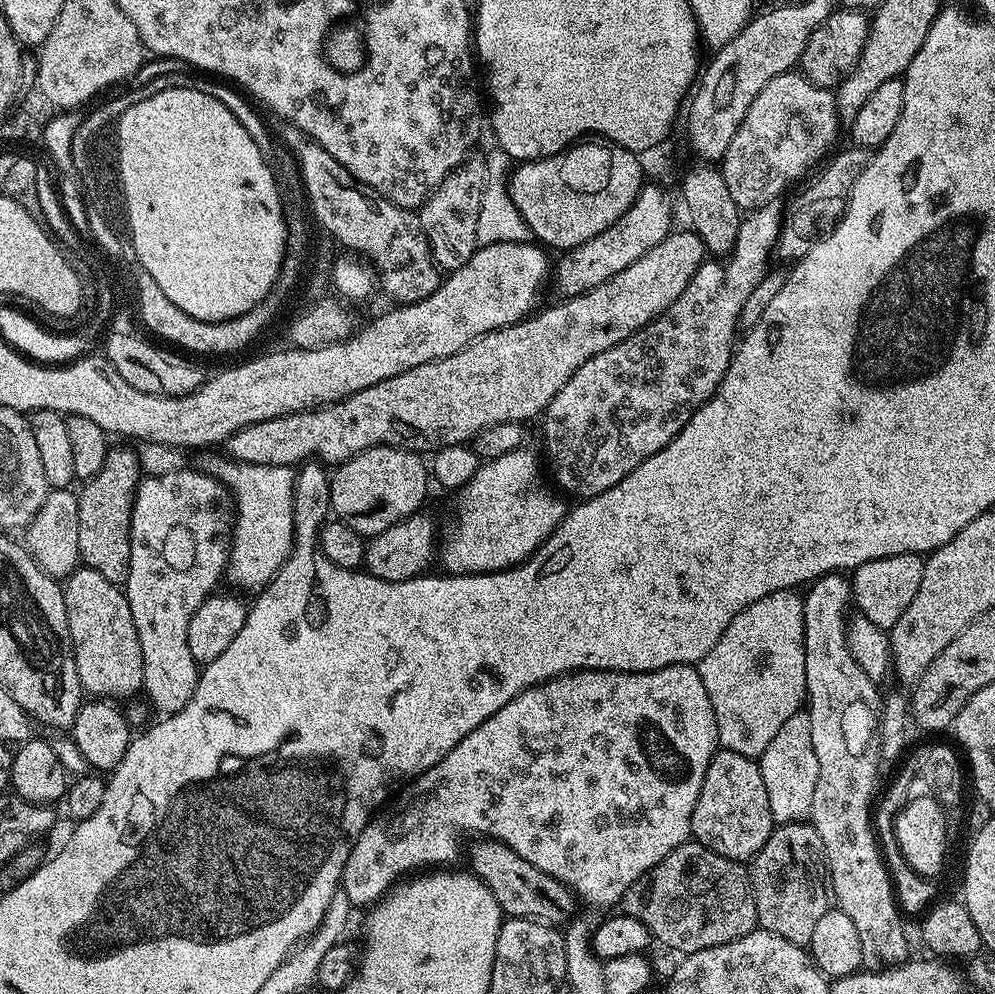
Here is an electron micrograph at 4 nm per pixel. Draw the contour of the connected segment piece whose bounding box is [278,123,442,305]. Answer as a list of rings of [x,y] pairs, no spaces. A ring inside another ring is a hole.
[[[285,123],[284,129],[278,132],[279,139],[285,148],[289,149],[300,165],[301,182],[304,184],[304,195],[307,197],[307,207],[316,215],[316,220],[341,244],[341,249],[359,254],[367,263],[371,264],[378,273],[378,284],[381,289],[385,288],[393,296],[397,305],[413,304],[424,300],[434,290],[438,290],[442,283],[441,269],[437,268],[430,246],[426,242],[426,234],[420,225],[419,215],[411,208],[403,208],[394,202],[380,196],[370,186],[366,186],[342,162],[338,162],[318,142],[314,142],[303,132],[298,131],[293,124]]]

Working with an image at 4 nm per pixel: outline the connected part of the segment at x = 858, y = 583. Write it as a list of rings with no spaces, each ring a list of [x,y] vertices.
[[[911,552],[894,554],[890,558],[874,558],[874,562],[866,562],[855,568],[850,576],[855,611],[861,616],[870,618],[874,626],[891,630],[898,622],[898,618],[902,618],[906,606],[914,602],[914,594],[918,594],[924,562],[923,555]]]

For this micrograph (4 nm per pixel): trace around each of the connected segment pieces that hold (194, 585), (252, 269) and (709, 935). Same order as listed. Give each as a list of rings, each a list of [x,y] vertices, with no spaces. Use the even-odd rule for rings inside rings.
[[[184,468],[181,472],[164,472],[161,476],[145,475],[136,488],[130,518],[130,574],[126,595],[130,614],[134,614],[134,630],[138,630],[138,642],[142,645],[142,692],[148,695],[151,707],[164,716],[180,712],[196,689],[198,665],[194,654],[190,654],[186,630],[190,618],[194,618],[194,610],[217,591],[216,583],[225,575],[233,531],[234,497],[221,480],[209,476],[207,471],[191,472]]]
[[[167,88],[156,94],[156,100],[148,100],[148,104],[140,104],[140,108],[132,108],[128,116],[124,116],[124,128],[120,128],[120,136],[124,139],[124,180],[128,180],[128,204],[132,204],[132,228],[136,228],[136,248],[140,248],[140,260],[148,264],[148,272],[160,280],[160,290],[178,306],[178,310],[186,310],[199,320],[229,320],[241,316],[250,310],[263,296],[273,291],[280,265],[284,260],[287,242],[287,226],[284,222],[283,202],[276,185],[274,174],[268,169],[268,163],[258,154],[258,146],[254,146],[254,138],[246,134],[242,122],[218,102],[218,98],[210,98],[210,94],[195,88]]]
[[[695,842],[679,844],[658,866],[654,866],[642,878],[638,878],[620,899],[623,915],[632,916],[648,927],[649,937],[665,944],[672,952],[687,954],[706,950],[710,946],[722,946],[734,942],[746,934],[757,931],[756,907],[752,882],[748,879],[748,868],[741,861],[722,858],[706,846]]]

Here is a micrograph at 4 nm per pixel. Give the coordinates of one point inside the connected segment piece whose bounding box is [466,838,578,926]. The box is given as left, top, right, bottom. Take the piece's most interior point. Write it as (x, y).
(522, 891)

